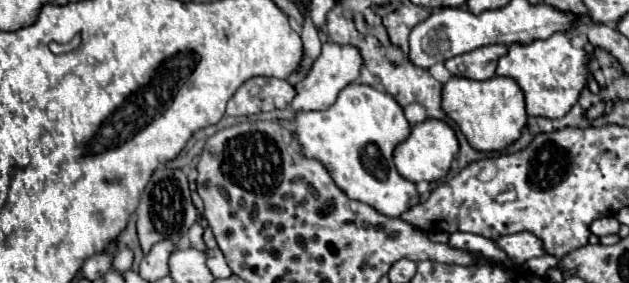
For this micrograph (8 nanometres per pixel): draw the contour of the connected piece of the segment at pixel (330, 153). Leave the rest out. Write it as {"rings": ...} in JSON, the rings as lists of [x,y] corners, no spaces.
{"rings":[[[348,85],[334,105],[324,111],[296,113],[296,137],[306,157],[322,161],[332,181],[356,201],[374,207],[380,215],[400,217],[418,203],[416,185],[404,179],[394,165],[394,149],[410,135],[402,107],[384,91],[368,85]]]}

